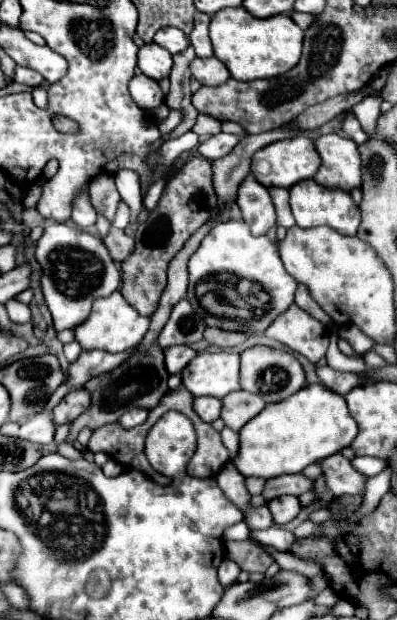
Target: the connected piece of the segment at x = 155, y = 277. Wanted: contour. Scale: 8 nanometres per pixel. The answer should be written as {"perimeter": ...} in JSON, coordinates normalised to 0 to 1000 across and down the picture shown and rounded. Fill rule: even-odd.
{"perimeter":[[[511,253],[481,256],[471,266],[451,273],[451,279],[416,298],[411,315],[401,321],[401,331],[390,340],[375,344],[365,360],[350,360],[340,392],[340,408],[305,424],[310,437],[310,460],[305,473],[325,485],[330,495],[340,495],[360,508],[385,508],[406,473],[421,460],[421,427],[426,421],[461,402],[466,389],[531,353],[537,340],[552,331],[552,321],[537,305],[537,276],[531,263]]]}

